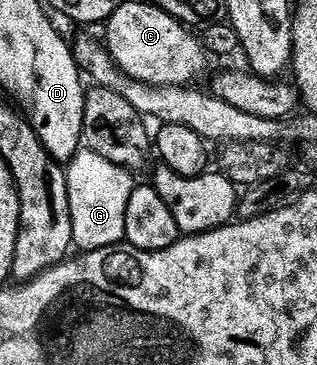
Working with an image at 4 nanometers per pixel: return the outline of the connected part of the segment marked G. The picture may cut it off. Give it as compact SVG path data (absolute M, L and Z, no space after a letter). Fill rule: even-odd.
M81 147L67 164L73 244L83 252L99 251L125 240L125 211L130 193L136 186L135 176L127 168L114 165L101 154Z

